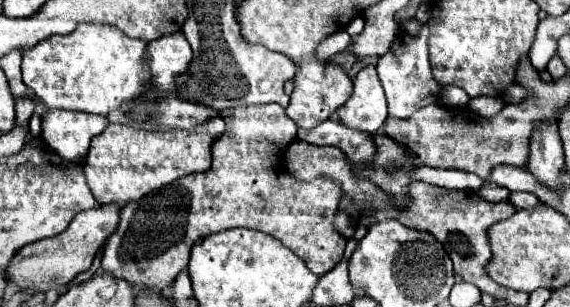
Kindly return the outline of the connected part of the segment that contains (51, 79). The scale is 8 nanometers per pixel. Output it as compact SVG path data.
M79 24L71 34L45 38L43 42L37 42L31 50L25 50L21 72L23 72L23 82L47 108L109 116L109 112L125 106L129 100L135 100L139 98L139 94L143 94L145 90L143 86L147 84L149 76L147 66L143 66L143 56L145 56L143 40L133 40L125 36L121 30L111 26Z

